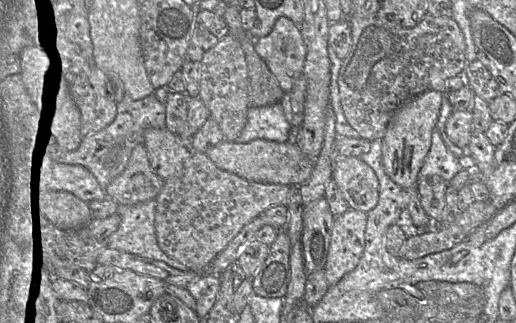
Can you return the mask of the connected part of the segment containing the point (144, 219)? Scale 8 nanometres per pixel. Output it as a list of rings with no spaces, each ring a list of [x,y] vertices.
[[[156,198],[134,205],[119,204],[119,228],[107,239],[109,247],[151,260],[163,261],[182,271],[189,268],[159,247],[155,230]]]

